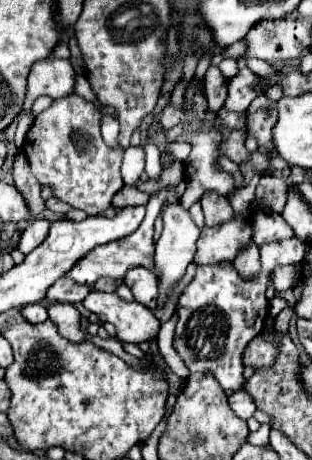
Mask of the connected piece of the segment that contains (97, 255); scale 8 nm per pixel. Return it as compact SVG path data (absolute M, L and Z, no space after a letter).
M165 188L157 196L151 196L149 204L147 204L145 220L141 222L141 228L137 232L133 232L133 236L125 236L125 240L115 240L113 244L105 244L101 248L93 248L93 252L89 252L89 256L85 256L85 260L79 260L69 270L67 278L73 278L73 280L77 280L79 284L85 284L85 286L93 286L95 280L99 280L99 278L123 280L127 270L137 268L137 266L143 266L143 268L155 272L155 262L153 262L153 256L155 256L155 243L153 241L154 223L155 218L159 216L159 212L163 208L165 198L167 198L167 190Z

